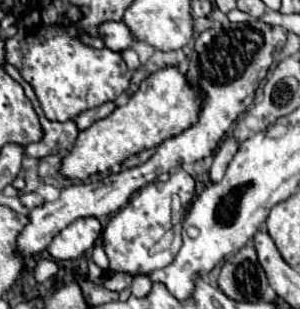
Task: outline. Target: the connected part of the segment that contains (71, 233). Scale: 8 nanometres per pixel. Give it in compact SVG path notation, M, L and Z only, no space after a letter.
M84 217L62 229L50 243L48 251L54 259L76 259L94 247L102 233L102 223L96 217Z

